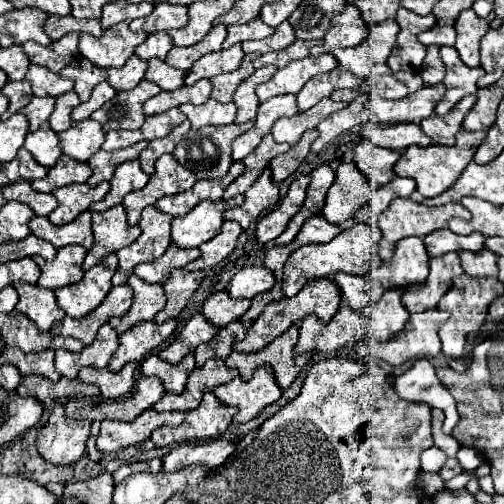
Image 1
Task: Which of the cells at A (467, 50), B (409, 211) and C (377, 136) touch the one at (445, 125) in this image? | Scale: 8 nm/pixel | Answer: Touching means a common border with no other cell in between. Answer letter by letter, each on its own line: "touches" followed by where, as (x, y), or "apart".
A: apart
B: apart
C: touches (426, 134)

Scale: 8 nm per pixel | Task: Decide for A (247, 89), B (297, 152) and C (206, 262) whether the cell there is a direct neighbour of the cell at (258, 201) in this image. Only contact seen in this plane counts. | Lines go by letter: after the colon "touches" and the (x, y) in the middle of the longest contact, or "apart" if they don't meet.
A: apart
B: touches (271, 175)
C: touches (236, 221)

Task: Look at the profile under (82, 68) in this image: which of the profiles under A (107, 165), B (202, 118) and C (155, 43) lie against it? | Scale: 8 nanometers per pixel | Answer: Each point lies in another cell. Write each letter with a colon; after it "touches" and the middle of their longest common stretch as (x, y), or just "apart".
A: apart
B: apart
C: apart

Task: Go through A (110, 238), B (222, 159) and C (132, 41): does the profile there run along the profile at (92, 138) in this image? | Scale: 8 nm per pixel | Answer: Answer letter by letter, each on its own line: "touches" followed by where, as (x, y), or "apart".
A: apart
B: apart
C: apart

